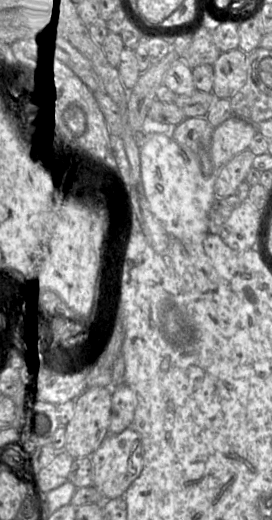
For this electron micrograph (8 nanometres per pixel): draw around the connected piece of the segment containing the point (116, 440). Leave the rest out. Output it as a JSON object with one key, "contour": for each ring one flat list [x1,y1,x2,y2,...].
{"contour":[[128,427,119,434,109,434,90,459,93,467,93,486,102,494,103,500,123,497,143,468,140,435,132,427]]}

